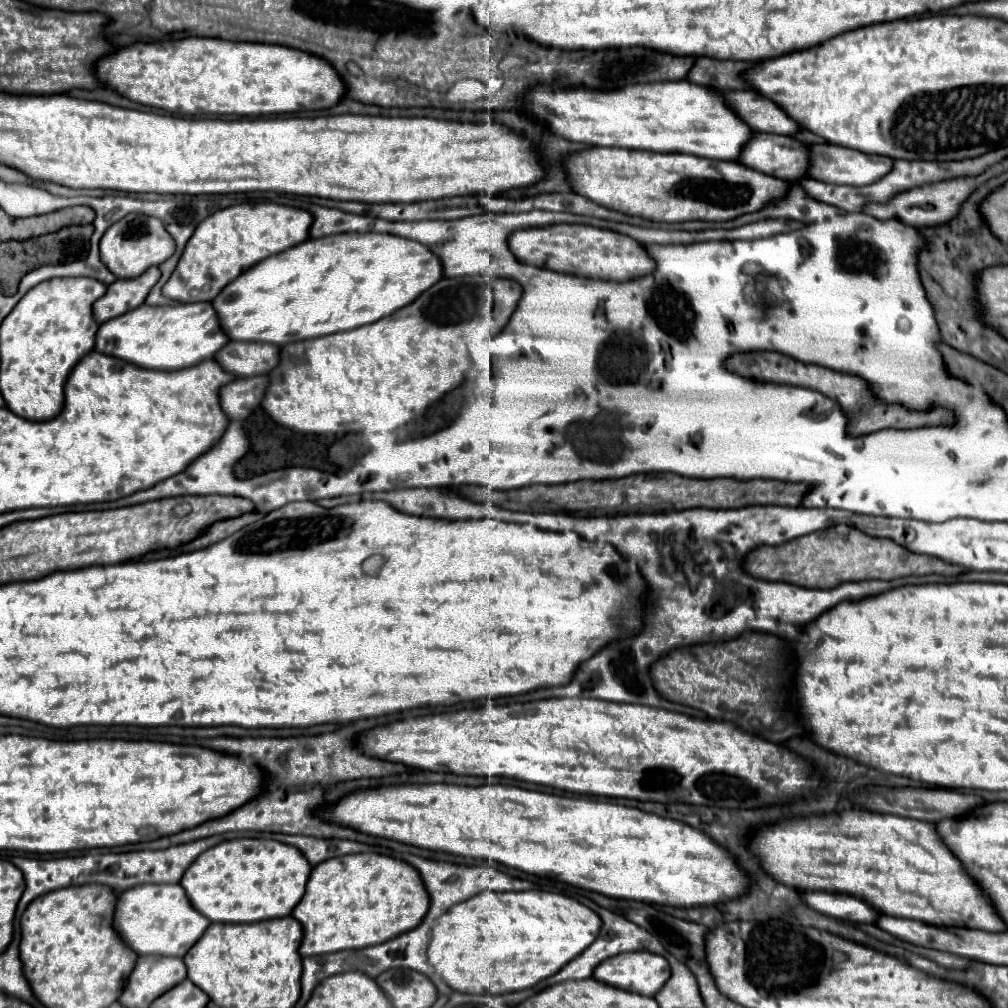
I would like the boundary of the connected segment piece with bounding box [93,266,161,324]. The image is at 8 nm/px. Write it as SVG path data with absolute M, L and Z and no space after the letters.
M153 266L135 280L117 280L115 284L111 284L107 288L107 294L93 304L93 314L97 324L103 324L111 318L123 316L133 308L139 308L159 278L161 270Z

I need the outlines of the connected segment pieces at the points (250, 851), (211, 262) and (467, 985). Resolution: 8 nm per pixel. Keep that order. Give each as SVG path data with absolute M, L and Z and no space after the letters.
M235 838L203 852L181 878L181 886L193 908L207 916L211 922L259 922L289 916L305 892L309 874L311 864L293 846L267 838Z
M273 202L237 204L217 210L199 224L173 272L163 286L163 294L179 302L213 300L229 282L243 274L249 266L301 244L309 238L313 216L307 210L281 206Z
M485 890L441 916L427 958L457 992L507 994L557 974L597 938L599 928L601 918L575 898L543 890Z

